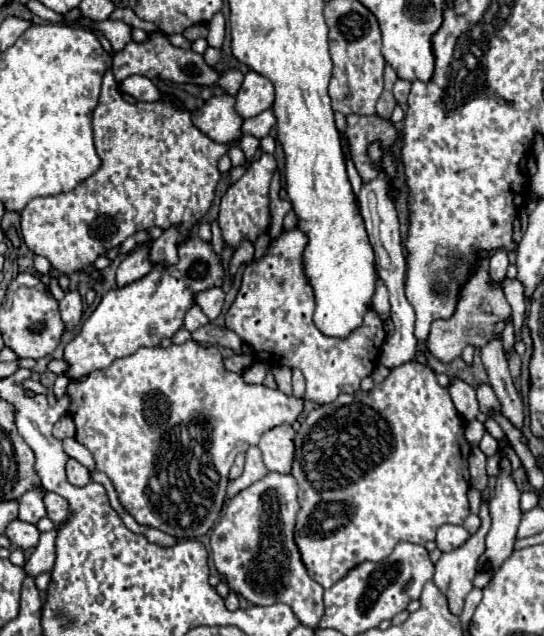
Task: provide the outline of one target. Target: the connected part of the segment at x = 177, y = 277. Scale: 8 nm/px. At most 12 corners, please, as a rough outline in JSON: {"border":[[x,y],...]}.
{"border":[[211,243],[111,289],[65,347],[79,379],[173,337],[221,287]]}

